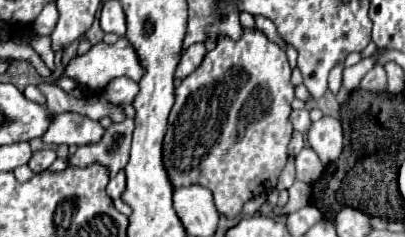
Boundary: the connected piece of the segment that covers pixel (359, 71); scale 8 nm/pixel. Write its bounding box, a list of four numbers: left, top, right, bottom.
[343,53,377,89]

